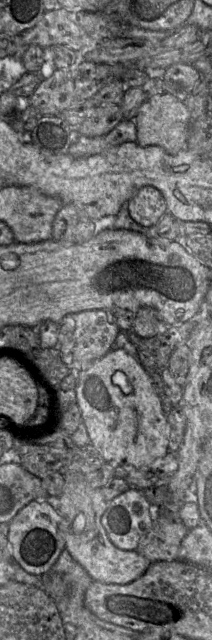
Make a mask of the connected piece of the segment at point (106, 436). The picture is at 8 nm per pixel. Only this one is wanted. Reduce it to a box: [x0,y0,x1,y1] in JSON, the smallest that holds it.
[75,349,170,468]

